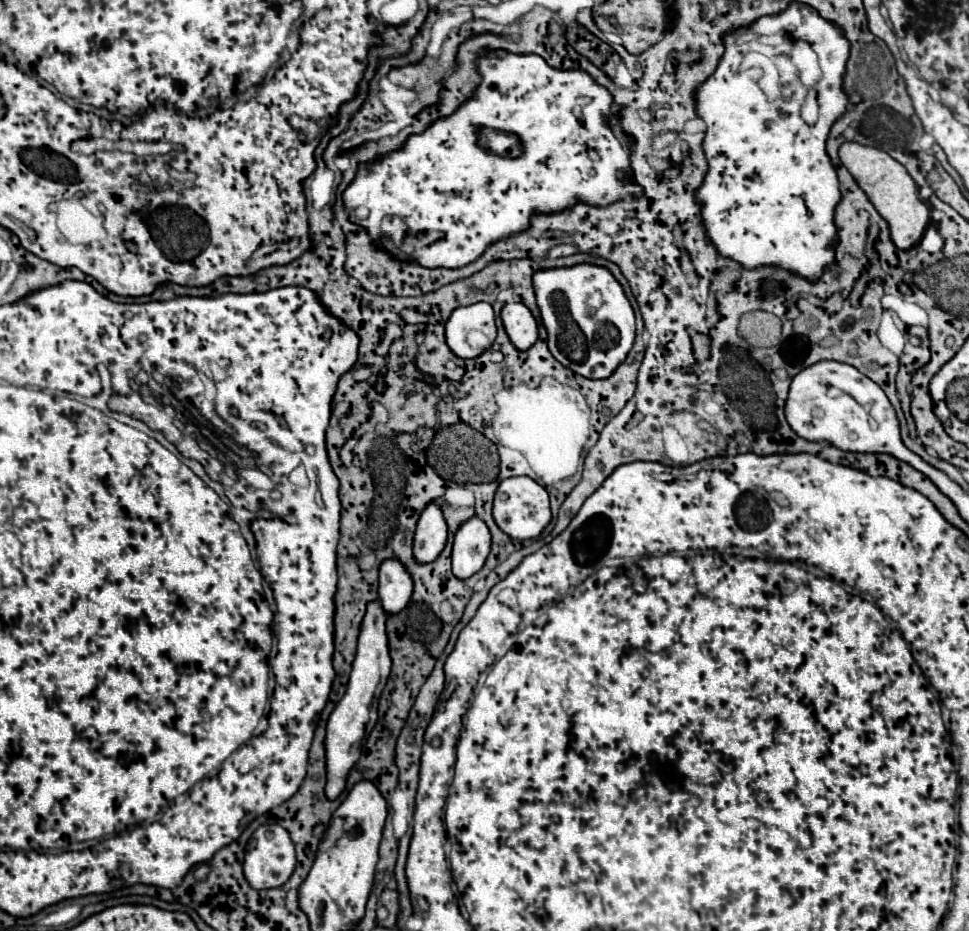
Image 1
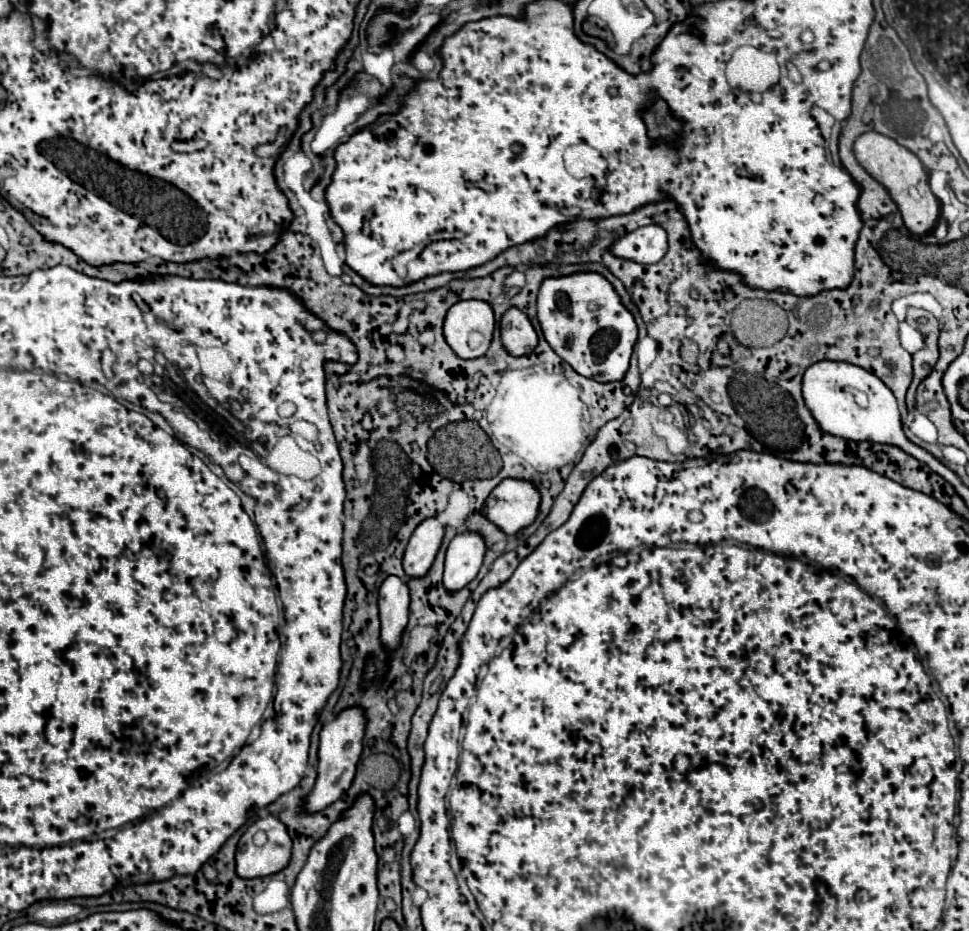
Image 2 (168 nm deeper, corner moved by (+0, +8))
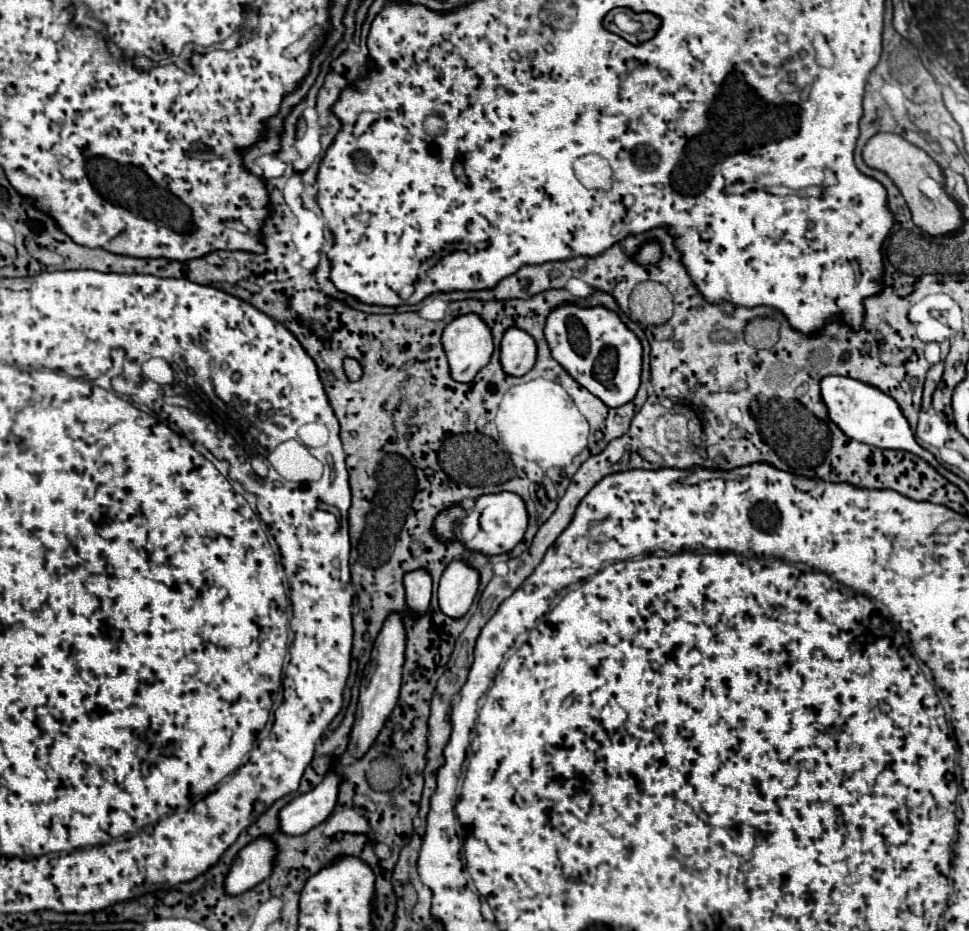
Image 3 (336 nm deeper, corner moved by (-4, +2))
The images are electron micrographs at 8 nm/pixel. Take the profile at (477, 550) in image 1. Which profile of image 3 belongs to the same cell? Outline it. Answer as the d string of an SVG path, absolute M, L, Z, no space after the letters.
M454 561L446 567L438 587L440 611L450 619L460 619L468 613L478 591L478 571L470 569L462 561Z

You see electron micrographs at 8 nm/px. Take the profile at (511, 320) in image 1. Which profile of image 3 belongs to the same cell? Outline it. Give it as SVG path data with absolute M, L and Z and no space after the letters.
M512 327L506 331L500 345L500 363L502 371L510 377L526 375L536 361L536 343L526 331L518 331Z

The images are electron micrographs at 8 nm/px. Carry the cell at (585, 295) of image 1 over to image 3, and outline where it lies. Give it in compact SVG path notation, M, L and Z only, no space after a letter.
M564 305L550 313L544 333L552 357L606 407L622 407L636 397L642 371L642 345L614 311L606 307L580 309Z

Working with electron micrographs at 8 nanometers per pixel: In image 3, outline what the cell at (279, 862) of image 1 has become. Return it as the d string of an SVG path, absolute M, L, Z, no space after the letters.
M256 839L234 857L230 873L224 879L224 891L228 895L240 895L244 891L250 891L270 877L272 865L274 843L270 843L270 839Z

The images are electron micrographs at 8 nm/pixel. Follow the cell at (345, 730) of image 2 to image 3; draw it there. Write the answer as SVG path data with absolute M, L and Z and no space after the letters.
M330 771L326 779L304 795L294 797L278 813L280 831L286 835L304 835L320 825L334 811L338 801L338 775Z

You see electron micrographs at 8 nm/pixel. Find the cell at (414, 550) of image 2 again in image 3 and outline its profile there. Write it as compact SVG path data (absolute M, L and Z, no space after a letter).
M412 571L404 575L406 605L414 617L420 617L428 611L432 595L432 579L426 571Z

